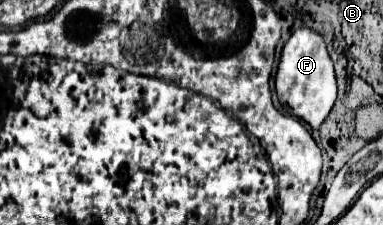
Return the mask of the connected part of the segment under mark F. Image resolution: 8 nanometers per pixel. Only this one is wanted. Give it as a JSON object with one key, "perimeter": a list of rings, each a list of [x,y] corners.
{"perimeter":[[[307,26],[297,28],[291,38],[285,42],[279,70],[275,78],[275,90],[279,102],[289,108],[289,112],[301,120],[305,120],[311,128],[319,128],[327,114],[331,112],[337,98],[337,82],[331,56],[327,52],[327,44],[323,36]]]}

